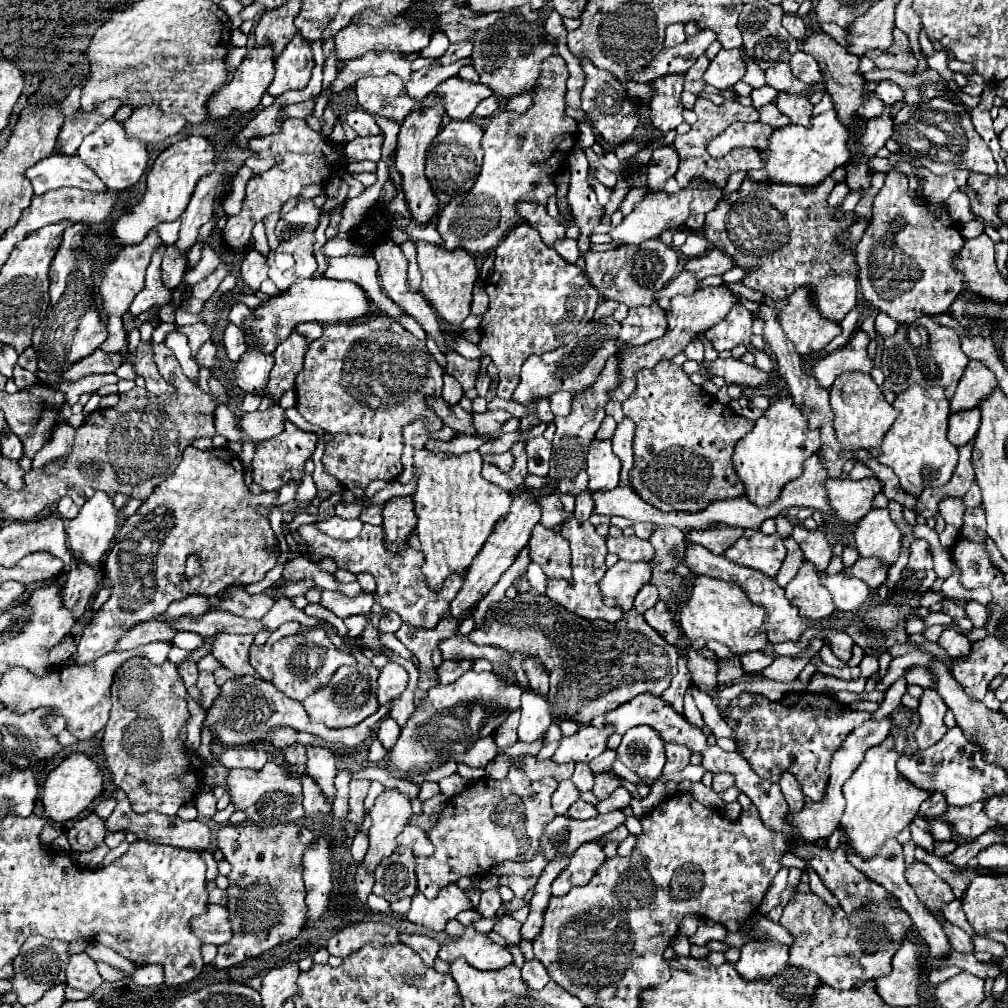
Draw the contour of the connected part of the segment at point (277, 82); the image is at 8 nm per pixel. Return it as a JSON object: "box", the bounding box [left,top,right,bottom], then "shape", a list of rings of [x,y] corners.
{"box":[267,35,315,97],"shape":[[[295,35],[293,41],[285,47],[285,51],[275,59],[275,79],[269,85],[267,93],[279,97],[289,89],[303,89],[315,67],[311,43],[301,35]]]}

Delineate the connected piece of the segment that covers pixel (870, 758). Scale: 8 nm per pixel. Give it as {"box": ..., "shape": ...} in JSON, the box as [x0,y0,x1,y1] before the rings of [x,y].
{"box":[841,735,933,859],"shape":[[[887,735],[887,739],[881,745],[871,747],[865,753],[863,763],[855,769],[851,779],[847,779],[847,783],[843,785],[847,807],[841,815],[841,825],[845,827],[845,833],[853,849],[865,859],[875,855],[887,839],[901,833],[919,813],[919,805],[933,795],[933,791],[923,791],[915,787],[913,783],[909,783],[907,779],[903,779],[903,775],[899,775],[895,765],[897,765],[897,759],[903,755],[911,757],[915,755],[915,749],[907,743],[903,751],[897,751],[893,735]]]}

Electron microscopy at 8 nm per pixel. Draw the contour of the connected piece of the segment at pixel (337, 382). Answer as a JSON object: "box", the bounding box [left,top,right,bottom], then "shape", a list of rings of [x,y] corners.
{"box":[295,317,443,497],"shape":[[[375,317],[375,319],[369,319],[369,321],[363,321],[363,323],[355,323],[355,325],[349,325],[349,323],[335,323],[335,325],[325,325],[323,327],[323,335],[313,341],[309,345],[309,351],[305,355],[305,365],[303,369],[299,371],[297,375],[297,383],[295,383],[295,391],[297,391],[297,409],[299,413],[313,425],[317,425],[323,433],[331,435],[331,443],[327,443],[325,447],[325,453],[323,453],[323,469],[325,473],[333,475],[345,489],[349,489],[353,495],[357,497],[363,497],[363,491],[365,487],[375,481],[375,479],[381,479],[381,481],[393,481],[401,475],[403,471],[403,465],[401,465],[401,431],[407,423],[411,423],[411,419],[423,419],[427,423],[427,429],[429,431],[439,431],[443,429],[443,421],[435,415],[433,407],[429,407],[425,403],[427,397],[439,397],[441,395],[441,387],[443,387],[443,369],[437,365],[437,361],[433,359],[433,355],[427,351],[425,343],[415,339],[407,329],[403,329],[397,321],[393,321],[391,317]]]}

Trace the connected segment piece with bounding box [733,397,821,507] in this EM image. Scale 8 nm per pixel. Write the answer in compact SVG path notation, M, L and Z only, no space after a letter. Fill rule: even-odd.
M781 397L771 403L771 407L755 421L751 433L747 433L735 447L733 463L737 475L743 479L745 495L757 505L767 507L777 497L779 491L793 479L803 473L803 463L811 455L821 449L819 429L809 429L807 417L803 417L803 409L793 403L791 397Z

